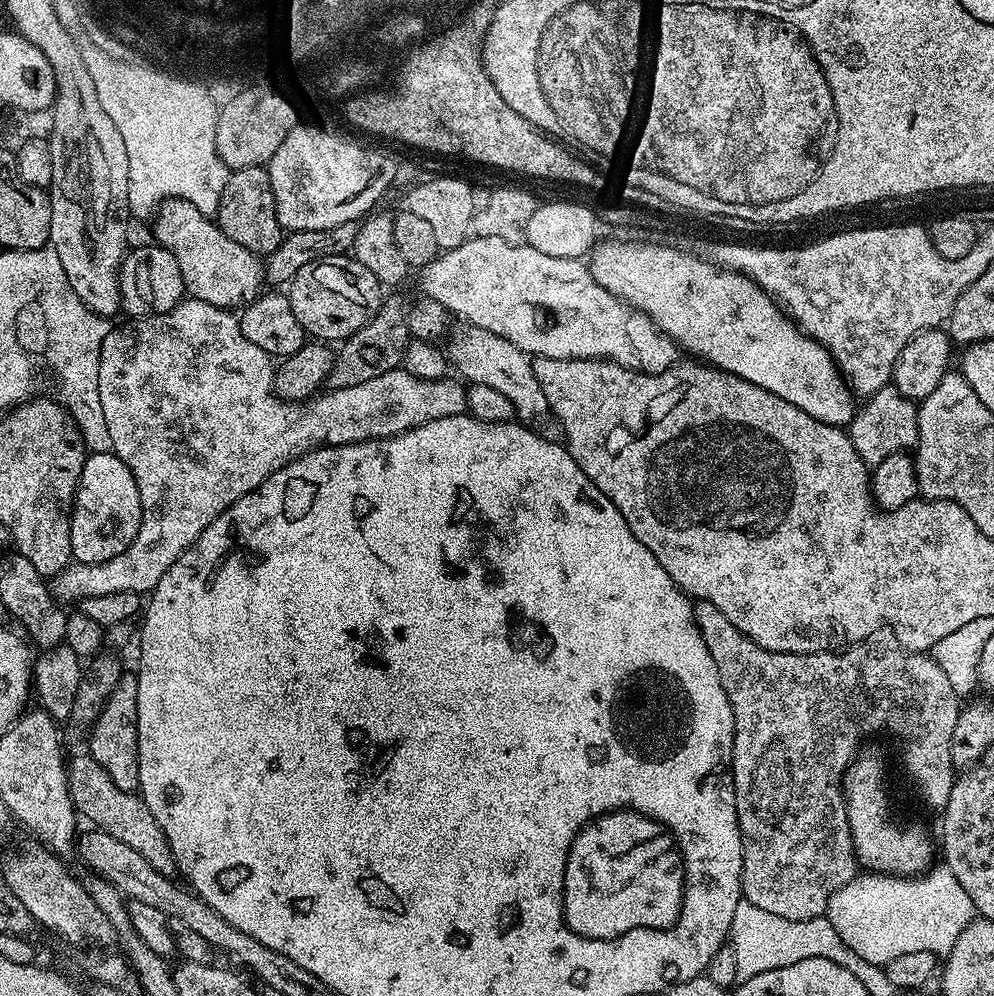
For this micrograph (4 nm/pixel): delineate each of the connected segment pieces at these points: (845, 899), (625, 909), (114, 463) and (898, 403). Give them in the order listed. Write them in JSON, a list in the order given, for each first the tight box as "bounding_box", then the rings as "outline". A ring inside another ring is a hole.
[{"bounding_box":[826,862,974,966],"outline":[[[940,862],[919,876],[889,876],[878,872],[858,874],[830,898],[826,917],[846,946],[850,946],[859,958],[883,966],[902,958],[902,954],[918,954],[920,950],[933,952],[938,958],[947,957],[962,930],[972,923],[974,909],[970,894],[962,890],[958,878],[950,874],[948,865]]]},{"bounding_box":[564,810,684,940],"outline":[[[613,810],[589,820],[568,851],[564,867],[564,921],[574,934],[587,940],[615,940],[631,928],[672,927],[684,897],[684,865],[671,832],[640,812]]]},{"bounding_box":[70,451,142,564],"outline":[[[113,451],[85,455],[70,522],[73,561],[97,564],[118,558],[118,554],[134,542],[141,522],[142,502],[138,482],[134,482],[134,474],[130,474],[130,466],[126,466],[126,462],[122,462],[122,458],[118,458]]]},{"bounding_box":[846,386,918,466],"outline":[[[885,386],[861,404],[864,405],[855,409],[852,423],[847,425],[846,431],[864,464],[875,466],[886,462],[890,454],[915,449],[918,438],[918,408],[913,401],[907,400],[896,387]]]}]

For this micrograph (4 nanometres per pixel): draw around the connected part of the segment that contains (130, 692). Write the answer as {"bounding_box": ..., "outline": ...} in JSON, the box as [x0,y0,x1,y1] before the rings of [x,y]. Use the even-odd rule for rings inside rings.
{"bounding_box":[86,674,140,793],"outline":[[[125,674],[114,686],[106,706],[98,714],[87,733],[86,752],[102,766],[119,790],[135,793],[140,787],[138,778],[138,682],[135,675]]]}

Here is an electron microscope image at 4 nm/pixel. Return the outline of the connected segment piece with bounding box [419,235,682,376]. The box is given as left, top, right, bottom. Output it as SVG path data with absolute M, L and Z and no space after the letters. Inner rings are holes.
M473 235L461 242L456 248L441 251L436 259L429 262L429 264L423 265L419 272L421 288L419 291L423 295L434 298L434 302L442 302L442 306L453 317L461 316L459 318L461 321L478 326L482 330L490 330L490 334L498 334L502 338L514 342L514 346L518 346L518 350L528 353L533 358L541 356L542 358L562 358L563 360L609 360L622 365L623 368L653 376L654 374L662 374L667 368L671 368L682 356L678 345L649 316L642 314L636 308L631 308L629 304L625 304L617 296L610 294L610 290L603 288L592 277L592 269L583 259L550 258L550 254L542 254L542 250L534 250L528 247L527 243L507 244L502 242L502 238L482 238Z

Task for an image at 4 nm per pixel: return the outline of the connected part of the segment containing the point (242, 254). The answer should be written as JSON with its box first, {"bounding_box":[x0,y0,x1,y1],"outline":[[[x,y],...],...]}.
{"bounding_box":[152,200,266,310],"outline":[[[166,200],[155,213],[155,220],[152,228],[155,243],[174,254],[178,270],[182,270],[185,293],[191,299],[232,310],[235,304],[248,304],[261,295],[266,284],[266,268],[261,257],[226,238],[215,219],[198,210],[198,206],[188,200]]]}

